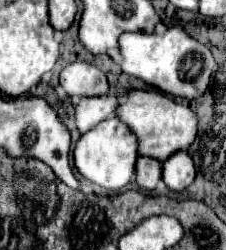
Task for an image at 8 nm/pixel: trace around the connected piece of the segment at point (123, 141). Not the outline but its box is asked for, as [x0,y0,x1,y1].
[74,117,138,191]

